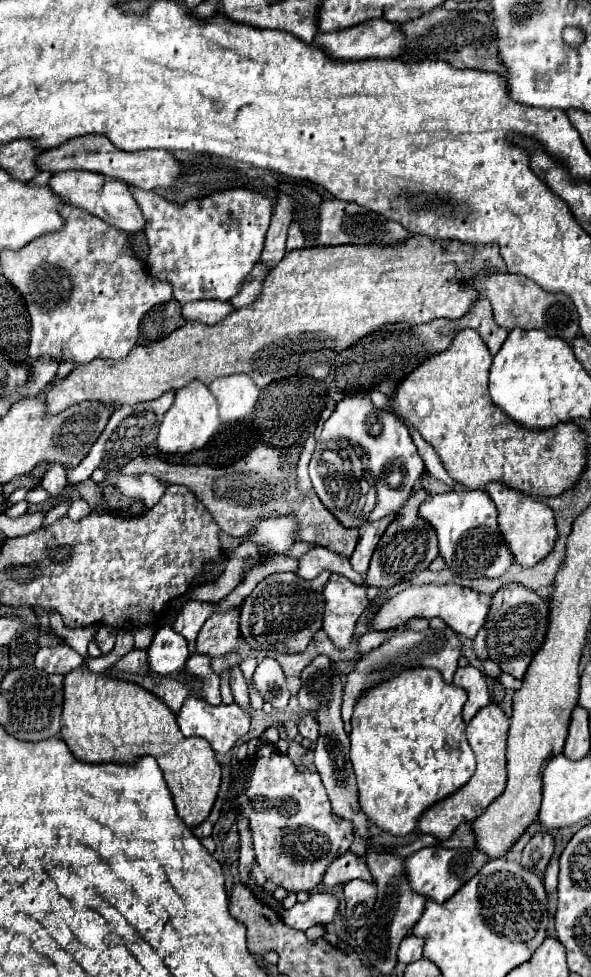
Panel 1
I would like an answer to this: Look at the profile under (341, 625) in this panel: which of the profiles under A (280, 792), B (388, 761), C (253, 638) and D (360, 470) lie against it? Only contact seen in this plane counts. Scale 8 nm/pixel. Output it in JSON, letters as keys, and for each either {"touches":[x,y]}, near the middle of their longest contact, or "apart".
{"A":"apart","B":"apart","C":{"touches":[323,601]},"D":"apart"}

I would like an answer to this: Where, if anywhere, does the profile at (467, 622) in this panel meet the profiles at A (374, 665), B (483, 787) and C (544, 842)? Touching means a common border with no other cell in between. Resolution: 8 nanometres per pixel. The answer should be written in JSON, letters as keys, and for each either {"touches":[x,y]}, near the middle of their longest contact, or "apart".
{"A":{"touches":[452,629]},"B":"apart","C":"apart"}

